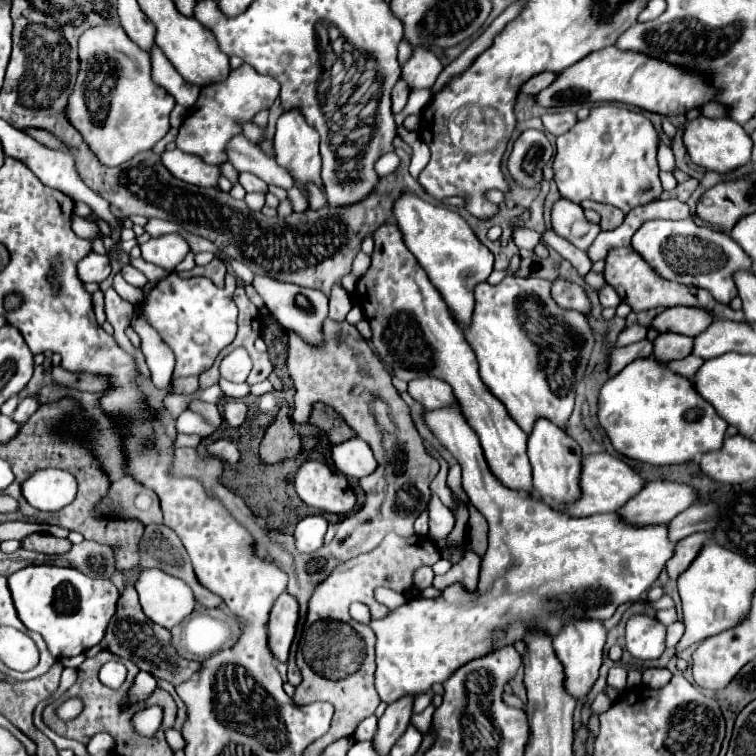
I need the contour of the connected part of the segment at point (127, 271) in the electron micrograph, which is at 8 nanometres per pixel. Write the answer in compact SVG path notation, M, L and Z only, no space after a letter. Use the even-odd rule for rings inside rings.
M126 264L126 266L122 268L122 276L124 276L126 282L132 284L132 286L144 286L144 284L146 284L146 276L144 276L140 270L136 270L132 264Z

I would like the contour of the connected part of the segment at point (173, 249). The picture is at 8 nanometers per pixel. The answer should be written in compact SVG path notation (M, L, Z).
M164 234L158 238L150 238L146 244L140 244L140 250L146 262L152 262L166 270L174 270L190 252L190 246L180 234Z

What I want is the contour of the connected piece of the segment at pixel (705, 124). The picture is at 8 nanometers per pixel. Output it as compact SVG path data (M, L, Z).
M698 116L696 120L692 120L686 126L684 144L686 144L686 150L694 164L698 164L706 170L712 170L712 172L718 172L716 166L720 166L722 174L744 166L750 160L750 152L752 152L752 138L744 132L742 126L738 126L738 122L734 122L730 118L712 120L712 118Z

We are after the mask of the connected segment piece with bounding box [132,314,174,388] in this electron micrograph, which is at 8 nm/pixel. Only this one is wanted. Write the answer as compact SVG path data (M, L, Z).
M136 314L132 320L132 328L140 336L140 350L146 356L146 364L152 372L152 382L158 388L164 388L170 384L172 368L174 368L174 354L172 350L160 340L156 330L148 326L148 322L142 318L142 314Z

